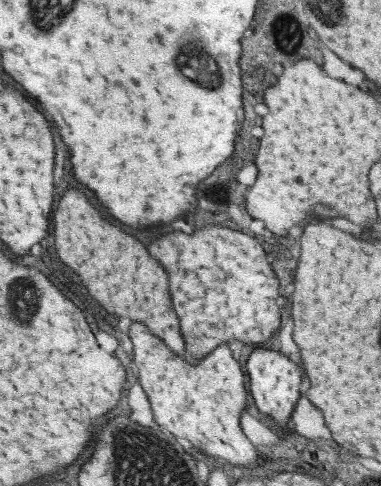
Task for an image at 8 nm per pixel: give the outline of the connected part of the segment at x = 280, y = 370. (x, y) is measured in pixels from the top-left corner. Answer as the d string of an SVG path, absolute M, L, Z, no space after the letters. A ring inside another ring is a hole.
M256 346L246 362L246 370L250 378L250 394L254 398L256 408L266 414L274 429L282 426L285 430L290 427L292 411L300 400L300 382L302 382L300 366L280 352Z

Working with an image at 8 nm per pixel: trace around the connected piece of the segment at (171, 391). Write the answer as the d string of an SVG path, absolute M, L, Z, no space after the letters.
M140 322L130 326L137 382L148 396L154 420L174 436L186 438L206 456L227 460L234 466L257 466L253 442L245 436L240 419L248 402L244 372L223 342L208 358L190 364L166 348L166 344L148 332Z

